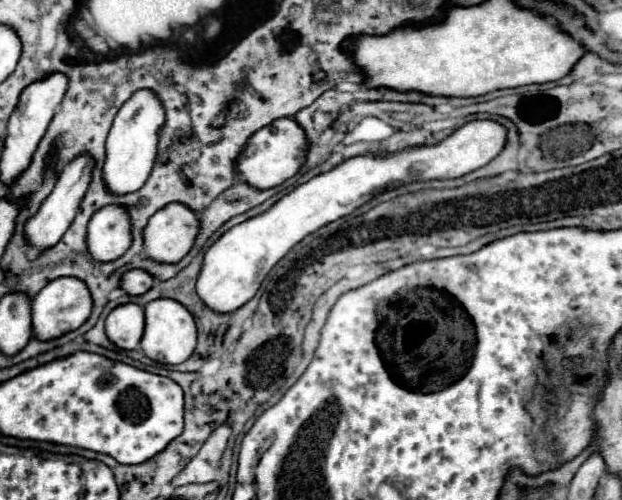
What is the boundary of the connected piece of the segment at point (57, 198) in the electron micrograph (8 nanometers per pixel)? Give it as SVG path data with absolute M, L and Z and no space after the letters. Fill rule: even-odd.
M78 156L78 160L72 160L70 164L66 164L66 168L62 168L62 174L56 182L56 188L42 202L38 212L26 220L26 224L22 228L24 240L32 248L38 248L40 252L44 252L44 250L48 250L60 242L60 238L64 236L64 232L68 230L68 226L74 220L74 212L78 212L78 204L82 202L84 192L88 190L88 182L92 178L92 166L94 166L94 162L90 160L90 156Z

